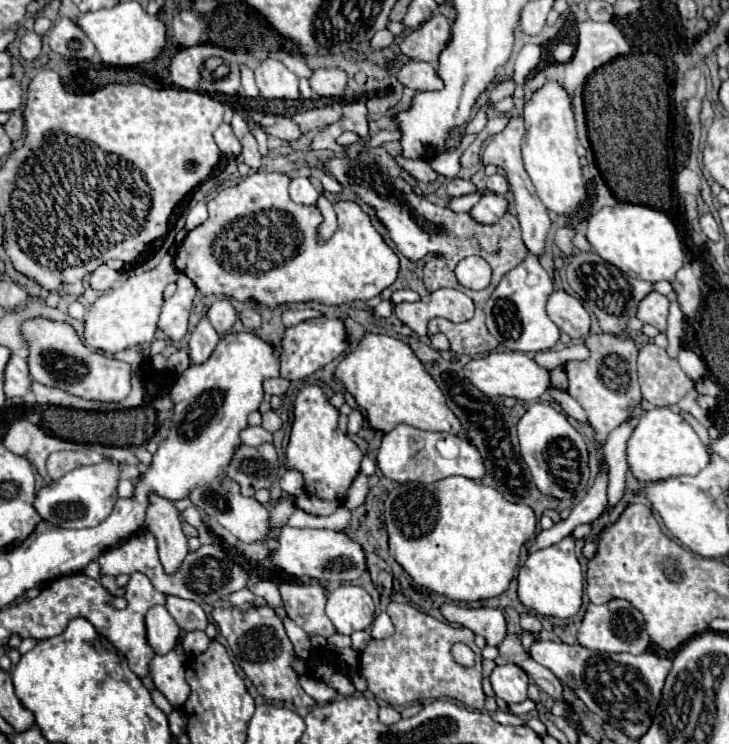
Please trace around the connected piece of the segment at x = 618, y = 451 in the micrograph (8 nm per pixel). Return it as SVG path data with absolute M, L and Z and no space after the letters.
M634 416L624 424L620 424L618 428L614 428L602 446L602 458L604 462L608 462L608 506L614 506L624 496L624 488L626 488L624 476L628 470L626 444L638 420L640 416Z

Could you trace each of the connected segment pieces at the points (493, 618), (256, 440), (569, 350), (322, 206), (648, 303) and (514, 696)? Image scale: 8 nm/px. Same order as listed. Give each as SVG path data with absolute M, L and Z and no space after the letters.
M444 602L440 612L448 622L466 626L474 634L484 636L490 646L498 646L506 636L504 614L496 608L460 608L454 602Z
M246 426L240 432L240 440L242 444L248 444L248 446L260 446L264 442L272 442L272 434L266 432L262 426Z
M580 342L580 344L572 344L572 346L566 346L564 350L562 350L562 354L558 356L558 364L566 364L566 362L570 362L570 360L584 360L584 358L588 358L588 348Z
M323 195L319 197L317 207L323 216L323 222L318 228L318 240L324 244L337 230L337 216L332 203Z
M650 292L638 306L638 318L644 324L652 324L656 326L660 332L666 330L666 318L668 318L668 298L658 294L658 292Z
M514 664L496 666L490 674L490 682L496 696L508 704L522 702L528 698L528 676L522 668Z

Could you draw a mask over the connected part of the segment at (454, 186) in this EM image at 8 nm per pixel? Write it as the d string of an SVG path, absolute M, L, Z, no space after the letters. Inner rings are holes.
M454 178L454 180L450 180L448 186L446 186L446 194L448 194L450 198L454 198L454 196L464 196L464 194L470 194L470 192L476 192L476 186L474 186L472 182L468 182L468 180L462 180L462 178Z

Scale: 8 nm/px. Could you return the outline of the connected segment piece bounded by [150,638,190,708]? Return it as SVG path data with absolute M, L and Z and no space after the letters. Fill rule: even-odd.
M178 638L176 646L168 654L164 656L156 654L150 662L150 676L156 688L170 700L174 708L182 706L190 692L184 680L184 660L186 660L186 652L182 648L182 638Z

